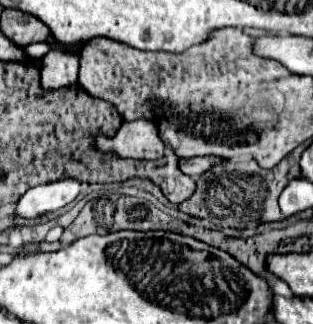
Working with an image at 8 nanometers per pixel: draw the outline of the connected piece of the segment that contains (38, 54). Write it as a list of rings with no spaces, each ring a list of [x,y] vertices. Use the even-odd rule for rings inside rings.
[[[33,43],[33,45],[27,45],[27,47],[23,47],[25,49],[25,53],[27,55],[31,55],[31,57],[35,57],[35,59],[41,59],[41,57],[45,57],[49,51],[51,51],[51,47],[49,47],[49,43]]]

